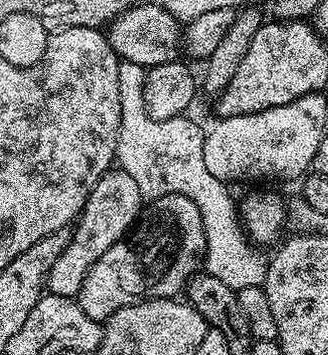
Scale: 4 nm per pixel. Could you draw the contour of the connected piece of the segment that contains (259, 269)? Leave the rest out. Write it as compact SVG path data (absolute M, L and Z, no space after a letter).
M120 61L117 72L117 88L121 92L121 124L119 125L119 143L115 149L118 169L129 172L133 180L137 180L137 188L141 188L144 199L154 200L170 194L184 194L197 204L197 208L203 217L203 227L207 237L207 256L205 259L206 273L217 276L221 284L229 284L229 288L238 292L241 288L253 288L262 286L267 275L268 259L262 258L253 249L249 241L243 223L239 220L239 208L237 198L230 194L228 183L217 179L208 171L205 164L203 140L204 128L198 126L191 116L180 116L169 120L157 120L152 118L147 111L143 89L147 86L147 70L141 64Z

